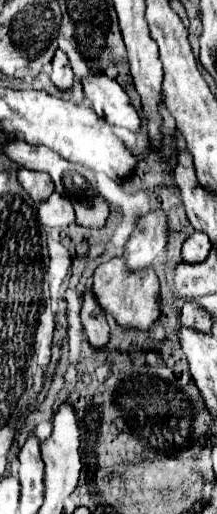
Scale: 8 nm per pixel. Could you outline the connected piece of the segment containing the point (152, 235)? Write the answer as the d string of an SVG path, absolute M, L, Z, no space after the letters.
M149 212L137 220L137 226L125 244L125 264L133 270L151 266L153 258L165 250L169 238L165 212Z

